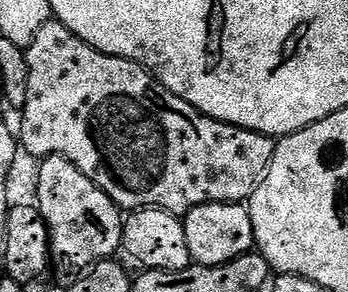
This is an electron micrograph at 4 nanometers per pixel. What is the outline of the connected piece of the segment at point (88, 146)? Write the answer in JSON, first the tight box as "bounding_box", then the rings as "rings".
{"bounding_box":[17,19,276,215],"rings":[[[54,19],[47,21],[45,27],[41,27],[41,31],[37,31],[37,39],[33,39],[33,43],[26,46],[25,52],[29,63],[29,83],[27,84],[27,98],[21,110],[23,122],[20,123],[19,129],[17,125],[17,136],[21,142],[22,152],[26,156],[28,153],[29,156],[35,157],[34,159],[42,159],[61,155],[65,159],[69,159],[69,163],[73,163],[73,167],[77,167],[77,171],[89,175],[89,179],[93,179],[93,183],[97,183],[97,187],[101,187],[101,191],[108,193],[124,211],[164,209],[167,213],[186,215],[191,209],[202,205],[233,205],[250,202],[253,191],[257,191],[257,187],[261,187],[269,167],[273,163],[276,138],[206,117],[201,110],[194,109],[185,99],[173,95],[173,91],[166,89],[142,65],[124,57],[111,57],[107,53],[97,51],[92,45],[85,43],[77,35],[73,35],[73,31],[69,31],[69,27],[65,27]]]}

